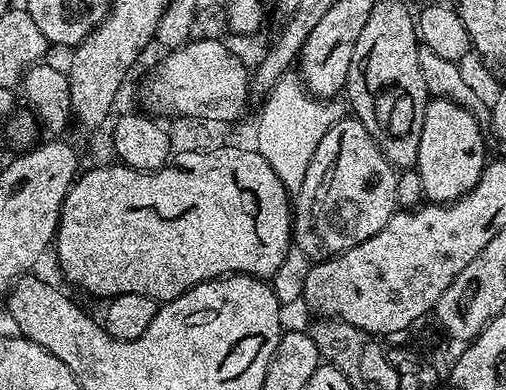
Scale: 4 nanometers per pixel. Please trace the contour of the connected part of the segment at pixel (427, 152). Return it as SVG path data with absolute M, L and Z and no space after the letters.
M446 98L428 99L425 122L421 126L421 146L415 163L419 184L428 201L450 204L471 192L481 178L483 169L489 163L489 155L483 145L483 132L475 119L476 113L462 108L457 102Z

